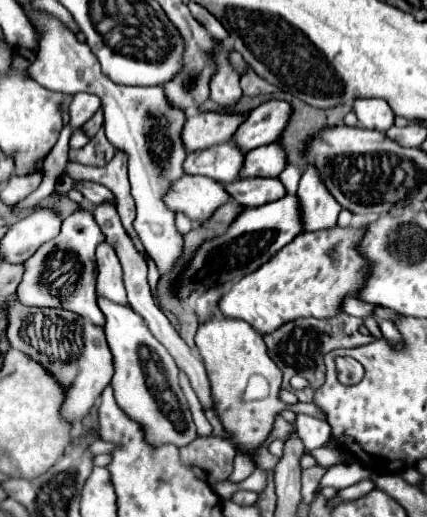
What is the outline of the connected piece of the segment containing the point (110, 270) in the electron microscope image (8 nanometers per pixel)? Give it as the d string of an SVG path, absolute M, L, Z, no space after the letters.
M101 243L97 247L97 295L107 297L109 301L115 301L119 305L129 305L125 285L123 285L123 273L119 259L109 243Z

